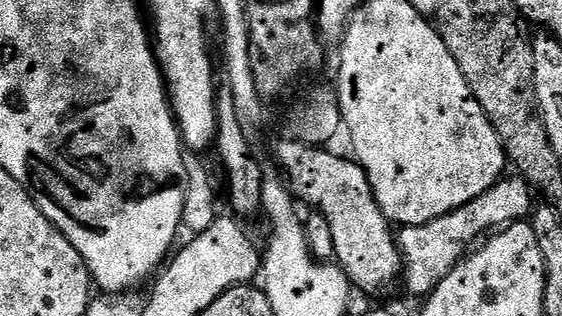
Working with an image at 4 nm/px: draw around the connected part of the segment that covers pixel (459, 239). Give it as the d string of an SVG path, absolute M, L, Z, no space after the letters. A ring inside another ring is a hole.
M520 177L509 178L502 178L494 187L487 189L487 193L475 197L475 201L427 225L400 228L396 240L403 260L403 284L411 294L428 297L439 285L439 281L443 281L443 277L447 277L464 262L482 240L505 230L513 223L530 218L535 202L529 184Z

